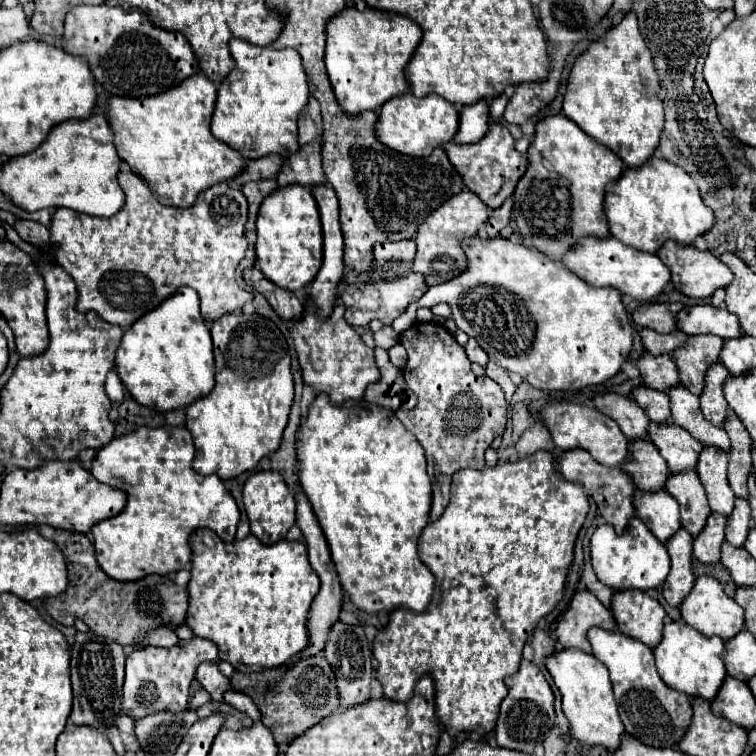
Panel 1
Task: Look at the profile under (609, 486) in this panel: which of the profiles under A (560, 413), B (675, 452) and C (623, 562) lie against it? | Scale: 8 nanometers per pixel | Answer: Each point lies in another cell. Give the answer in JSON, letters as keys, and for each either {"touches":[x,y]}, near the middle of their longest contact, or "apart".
{"A":{"touches":[592,457]},"B":"apart","C":{"touches":[623,531]}}

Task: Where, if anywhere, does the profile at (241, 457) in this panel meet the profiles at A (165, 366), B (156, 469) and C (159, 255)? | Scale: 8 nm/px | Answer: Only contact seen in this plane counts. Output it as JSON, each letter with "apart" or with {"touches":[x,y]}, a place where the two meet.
{"A":{"touches":[214,371]},"B":{"touches":[194,456]},"C":{"touches":[226,314]}}

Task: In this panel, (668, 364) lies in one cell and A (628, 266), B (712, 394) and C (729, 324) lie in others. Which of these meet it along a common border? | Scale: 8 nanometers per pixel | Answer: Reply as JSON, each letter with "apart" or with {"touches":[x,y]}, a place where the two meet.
{"A":"apart","B":"apart","C":"apart"}

